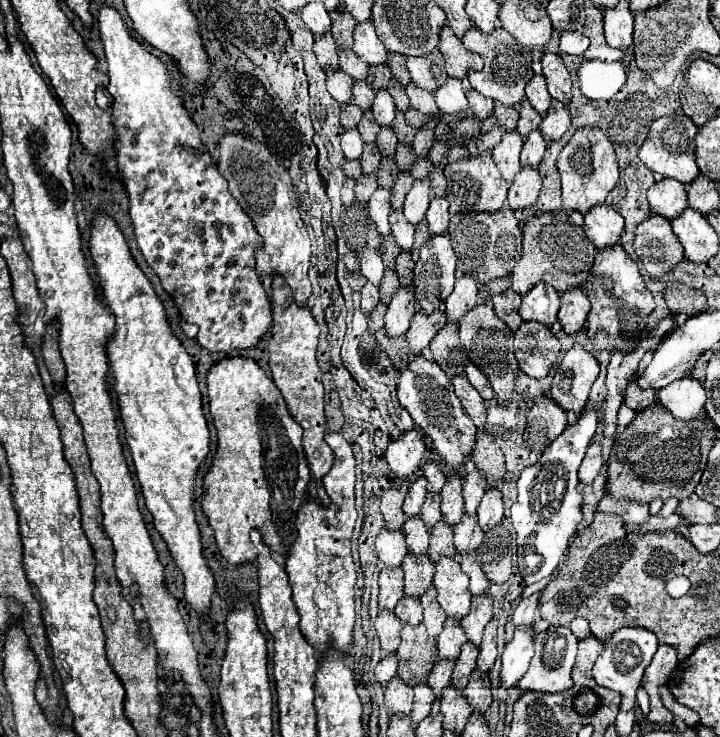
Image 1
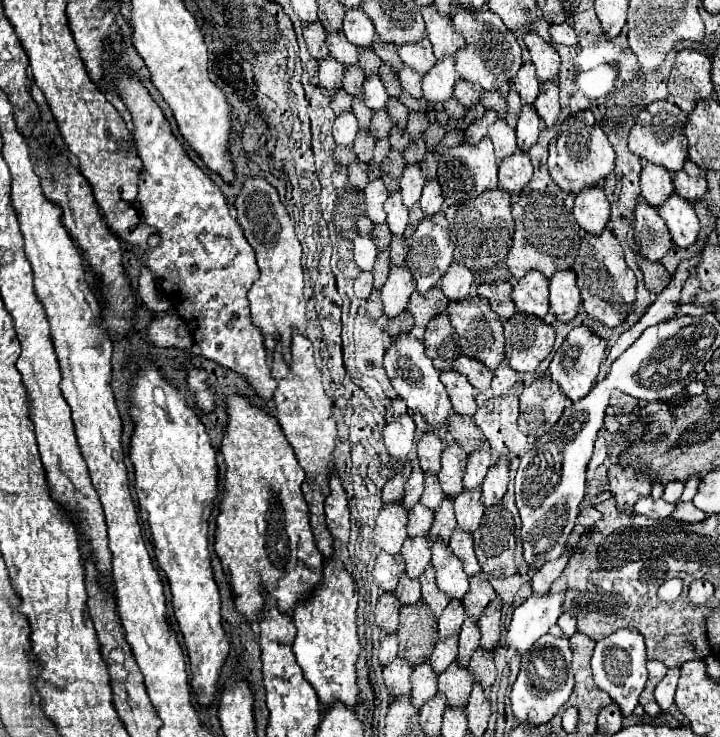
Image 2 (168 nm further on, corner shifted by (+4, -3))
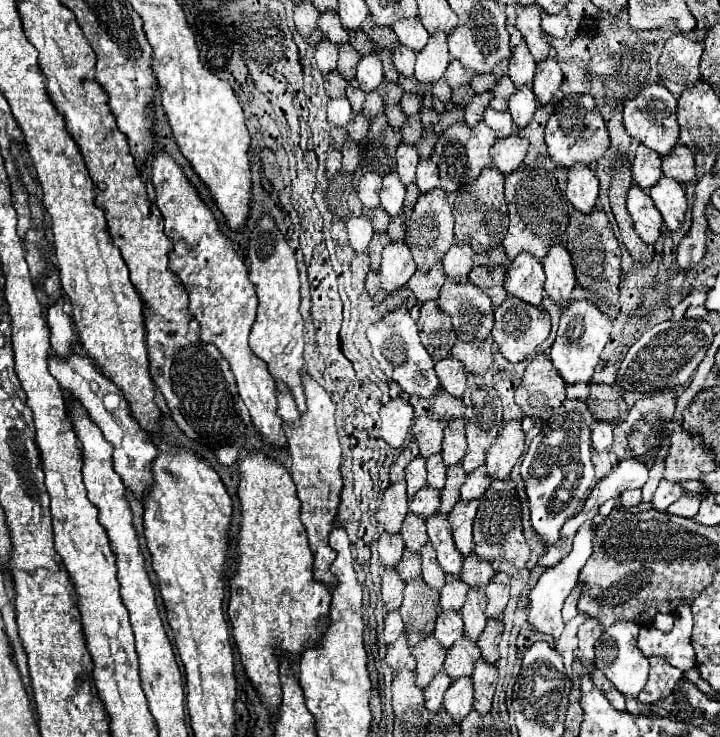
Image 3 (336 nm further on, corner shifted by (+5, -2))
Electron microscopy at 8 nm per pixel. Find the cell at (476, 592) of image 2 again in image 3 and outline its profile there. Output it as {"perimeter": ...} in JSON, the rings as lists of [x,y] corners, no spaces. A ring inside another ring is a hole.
{"perimeter":[[[471,553],[469,557],[465,557],[461,579],[463,579],[463,583],[469,589],[485,589],[493,575],[495,575],[495,571],[493,571],[493,567],[491,567],[489,561],[479,559],[475,553]]]}

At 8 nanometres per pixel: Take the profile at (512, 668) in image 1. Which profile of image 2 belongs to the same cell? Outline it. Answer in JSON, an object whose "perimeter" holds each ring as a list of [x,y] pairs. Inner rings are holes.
{"perimeter":[[[564,592],[560,594],[530,594],[516,610],[506,632],[508,646],[514,646],[520,654],[528,652],[534,642],[544,636],[550,626],[556,624],[562,614]]]}

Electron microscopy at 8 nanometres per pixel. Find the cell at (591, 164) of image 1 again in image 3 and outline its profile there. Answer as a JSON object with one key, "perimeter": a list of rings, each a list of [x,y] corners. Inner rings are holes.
{"perimeter":[[[569,95],[569,97],[563,97],[557,105],[555,105],[555,113],[549,117],[547,121],[547,127],[545,127],[545,143],[547,143],[547,149],[549,149],[549,155],[551,159],[569,169],[573,167],[575,163],[581,163],[581,165],[591,165],[595,161],[599,161],[611,141],[609,141],[609,133],[607,133],[607,127],[595,107],[595,101],[591,95]]]}

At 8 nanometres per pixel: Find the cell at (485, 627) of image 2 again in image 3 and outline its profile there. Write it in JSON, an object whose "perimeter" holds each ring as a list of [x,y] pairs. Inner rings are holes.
{"perimeter":[[[495,573],[495,577],[485,587],[487,593],[487,619],[501,619],[509,601],[509,577],[507,573]]]}

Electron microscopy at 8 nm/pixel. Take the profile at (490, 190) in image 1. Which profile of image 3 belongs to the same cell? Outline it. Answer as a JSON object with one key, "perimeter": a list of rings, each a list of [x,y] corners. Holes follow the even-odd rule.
{"perimeter":[[[483,121],[477,127],[467,127],[465,123],[453,123],[437,141],[435,145],[435,159],[437,159],[437,167],[439,167],[439,177],[441,177],[441,187],[445,189],[445,193],[453,193],[459,187],[475,181],[475,177],[479,177],[481,169],[491,167],[491,147],[495,145],[495,133],[493,129],[489,129]]]}

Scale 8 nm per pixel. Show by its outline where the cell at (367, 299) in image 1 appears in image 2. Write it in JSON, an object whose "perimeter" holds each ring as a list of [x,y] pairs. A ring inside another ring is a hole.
{"perimeter":[[[360,272],[354,280],[354,294],[362,300],[366,300],[372,292],[372,272]]]}

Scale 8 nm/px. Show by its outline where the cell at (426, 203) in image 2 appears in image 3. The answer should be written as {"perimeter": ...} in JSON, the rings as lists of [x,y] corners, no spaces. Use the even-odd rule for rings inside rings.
{"perimeter":[[[433,159],[421,161],[417,167],[417,187],[421,193],[429,193],[431,189],[439,187],[439,173],[437,173],[437,165],[433,163]]]}

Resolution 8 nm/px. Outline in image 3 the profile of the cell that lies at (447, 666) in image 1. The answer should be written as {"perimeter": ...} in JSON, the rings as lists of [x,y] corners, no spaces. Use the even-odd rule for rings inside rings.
{"perimeter":[[[447,611],[437,617],[435,623],[435,639],[443,645],[443,649],[451,649],[451,645],[463,637],[463,621],[461,615],[455,611]]]}

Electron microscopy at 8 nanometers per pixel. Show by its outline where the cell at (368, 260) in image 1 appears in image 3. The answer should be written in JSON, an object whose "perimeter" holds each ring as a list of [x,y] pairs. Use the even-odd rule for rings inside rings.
{"perimeter":[[[361,215],[361,217],[351,217],[351,219],[341,227],[341,231],[347,231],[349,247],[353,249],[355,255],[367,251],[369,241],[371,241],[371,237],[373,237],[373,229],[371,229],[369,219],[365,219],[363,215]]]}

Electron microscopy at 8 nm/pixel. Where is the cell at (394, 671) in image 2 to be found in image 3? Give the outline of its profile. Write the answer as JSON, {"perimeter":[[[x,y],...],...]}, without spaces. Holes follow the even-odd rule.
{"perimeter":[[[401,635],[393,645],[389,645],[385,661],[393,669],[393,673],[397,673],[399,669],[411,669],[411,671],[415,669],[415,659],[411,657],[411,651],[409,651],[405,635]]]}

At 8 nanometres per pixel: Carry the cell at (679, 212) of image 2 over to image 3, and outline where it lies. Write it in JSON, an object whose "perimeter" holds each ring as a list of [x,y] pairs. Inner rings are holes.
{"perimeter":[[[661,177],[661,181],[651,187],[649,195],[655,207],[661,211],[667,229],[679,231],[685,221],[685,211],[687,211],[687,199],[685,199],[683,187],[669,177]]]}

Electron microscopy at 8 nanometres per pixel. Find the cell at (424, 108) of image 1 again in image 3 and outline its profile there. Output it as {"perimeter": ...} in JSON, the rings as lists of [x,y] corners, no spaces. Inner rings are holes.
{"perimeter":[[[397,45],[393,49],[393,63],[395,63],[395,69],[405,75],[405,77],[413,77],[413,67],[415,67],[415,51],[413,49],[407,49],[407,47],[401,47]]]}

